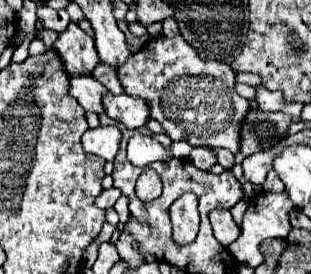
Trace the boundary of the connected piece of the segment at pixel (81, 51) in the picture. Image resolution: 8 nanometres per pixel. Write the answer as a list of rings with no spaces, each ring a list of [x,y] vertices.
[[[69,23],[69,27],[59,35],[53,47],[61,53],[61,59],[67,65],[67,71],[73,77],[93,75],[93,69],[99,63],[95,41],[91,35],[79,29],[77,23]]]

